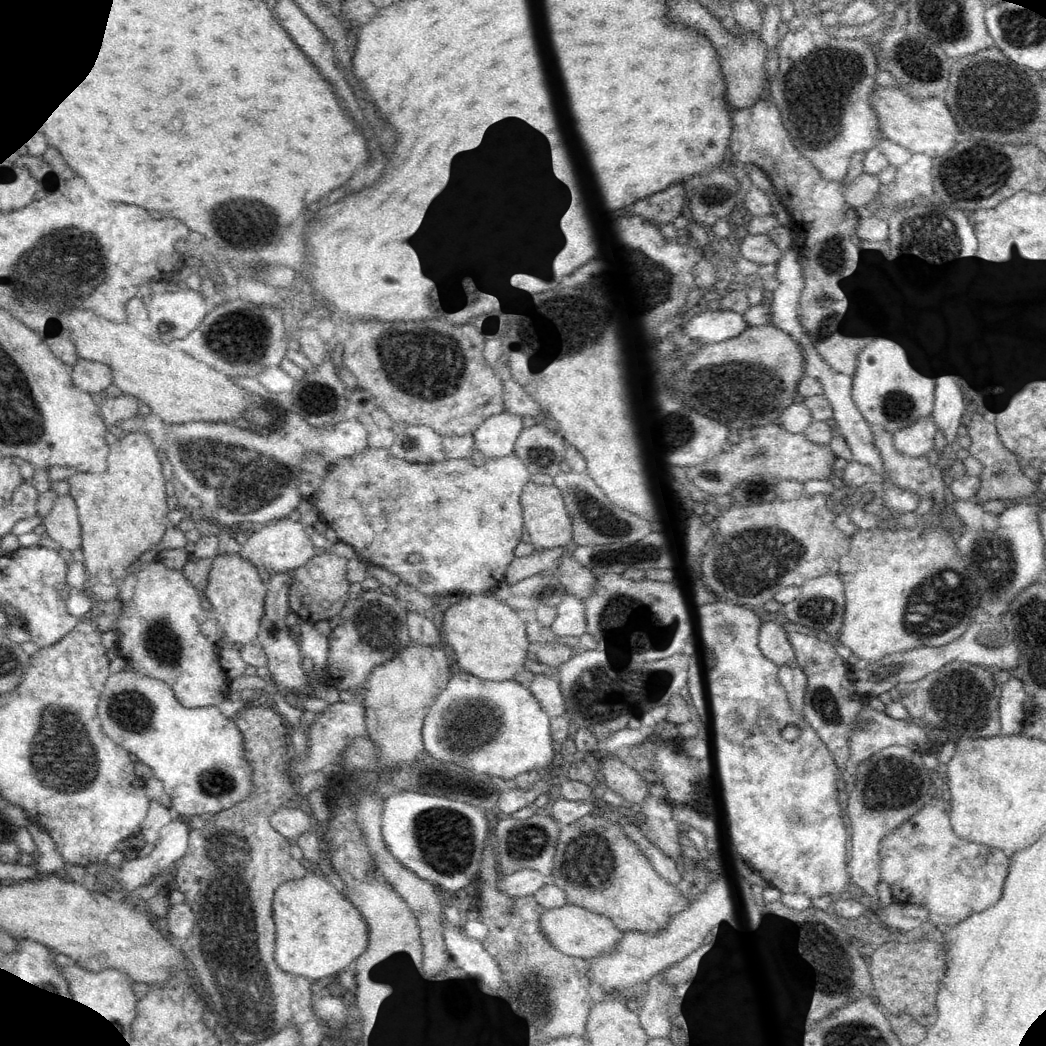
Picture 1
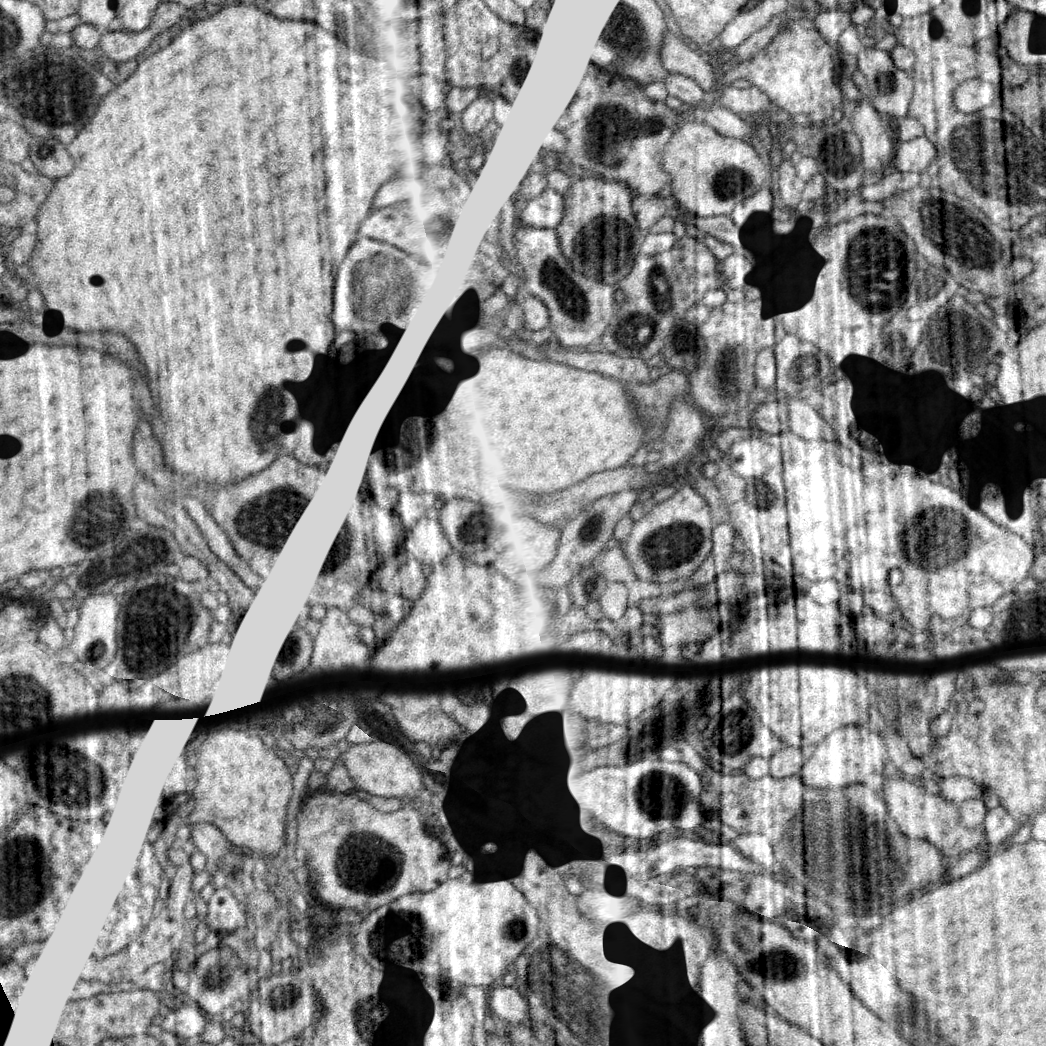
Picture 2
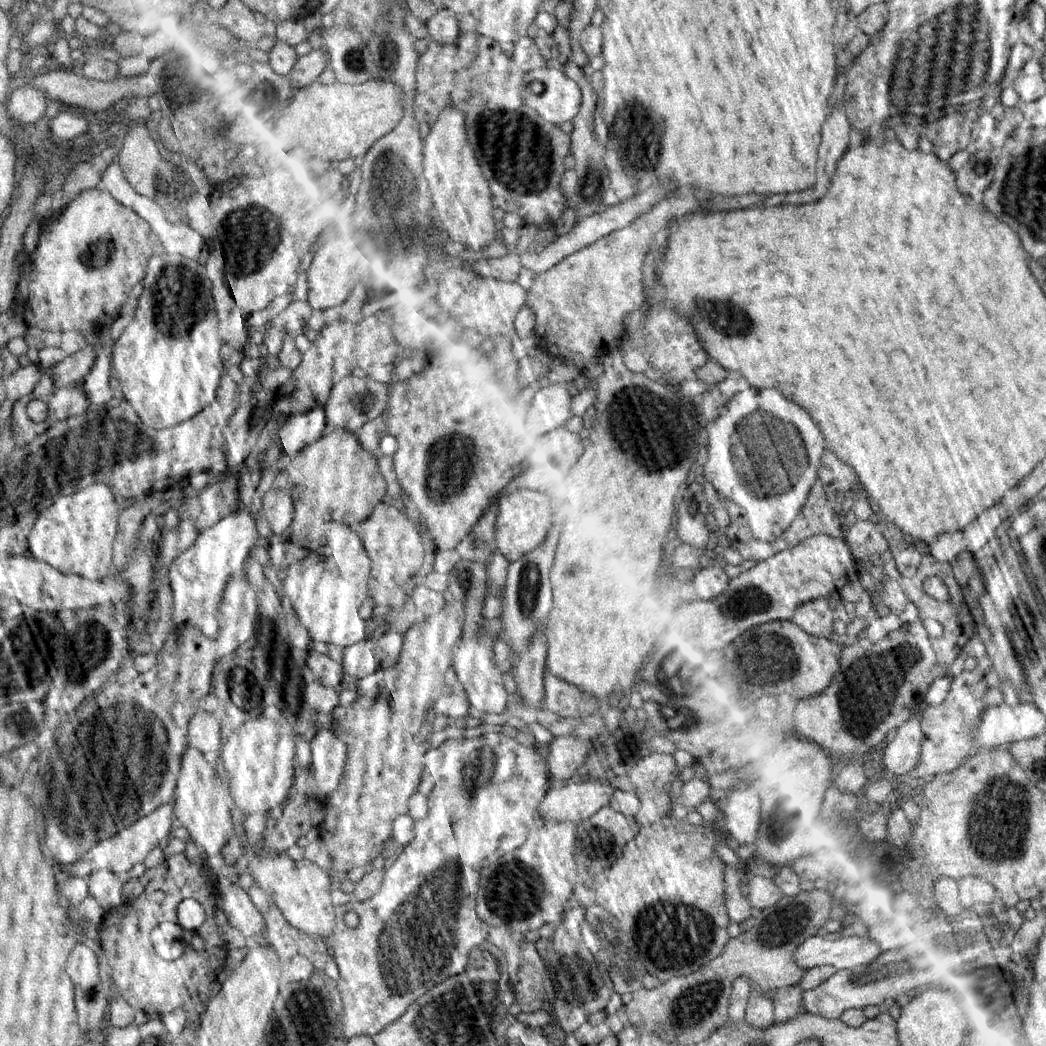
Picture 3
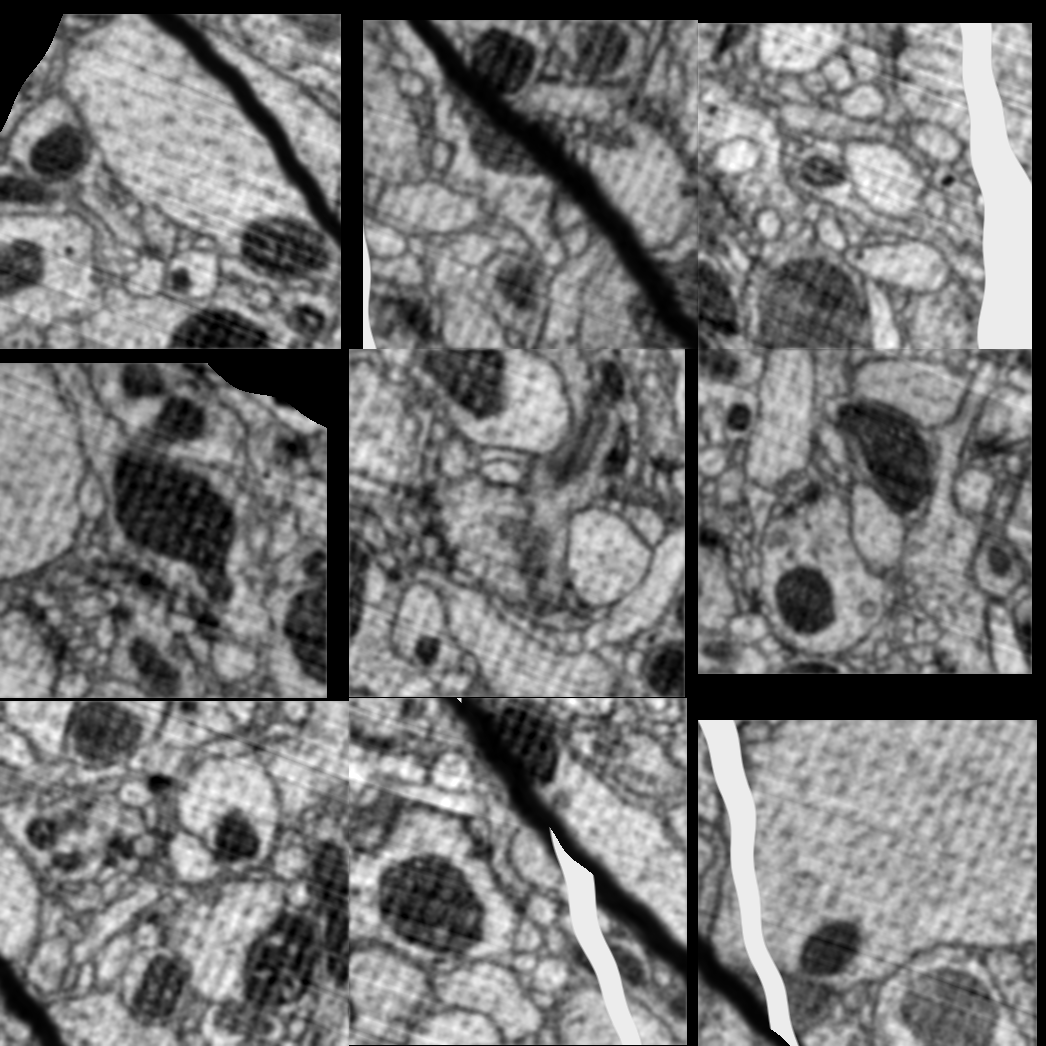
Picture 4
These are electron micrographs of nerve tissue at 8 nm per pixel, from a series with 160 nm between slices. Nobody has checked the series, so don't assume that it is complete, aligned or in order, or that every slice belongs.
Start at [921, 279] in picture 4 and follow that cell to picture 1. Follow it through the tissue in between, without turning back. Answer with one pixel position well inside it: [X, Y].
[576, 931]

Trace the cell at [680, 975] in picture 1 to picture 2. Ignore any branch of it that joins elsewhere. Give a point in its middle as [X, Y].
[940, 687]

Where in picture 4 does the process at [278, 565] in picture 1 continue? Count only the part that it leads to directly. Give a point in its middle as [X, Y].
[974, 486]

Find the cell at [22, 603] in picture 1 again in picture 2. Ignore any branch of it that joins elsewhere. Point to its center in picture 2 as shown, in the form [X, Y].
[226, 916]

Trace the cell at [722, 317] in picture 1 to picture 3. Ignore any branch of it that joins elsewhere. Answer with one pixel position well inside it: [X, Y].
[816, 617]

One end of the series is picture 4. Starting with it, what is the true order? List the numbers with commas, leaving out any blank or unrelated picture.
4, 3, 2, 1

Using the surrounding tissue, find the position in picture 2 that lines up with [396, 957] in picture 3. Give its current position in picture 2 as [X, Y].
[954, 556]

